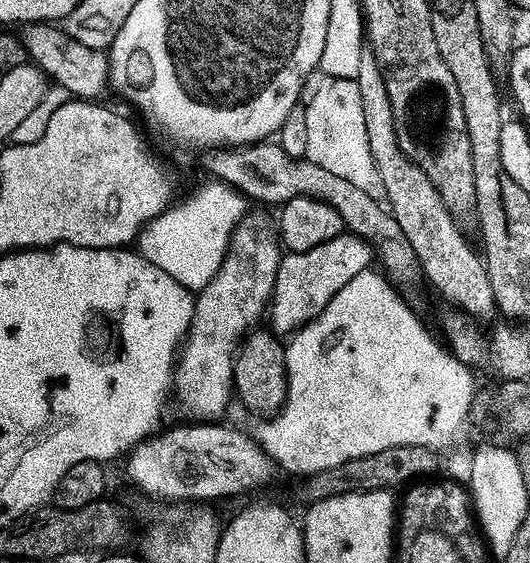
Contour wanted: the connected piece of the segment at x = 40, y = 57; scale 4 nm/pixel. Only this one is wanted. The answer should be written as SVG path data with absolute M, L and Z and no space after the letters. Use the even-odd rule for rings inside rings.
M48 22L22 25L19 37L28 61L40 66L66 95L77 100L97 100L105 89L110 89L109 55L106 51L87 48L87 44L79 44L79 40L66 34L60 25Z

